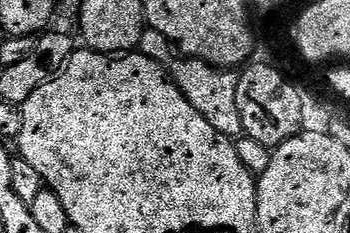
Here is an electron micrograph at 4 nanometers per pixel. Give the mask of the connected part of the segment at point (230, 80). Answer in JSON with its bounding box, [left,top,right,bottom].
[138,27,243,138]

